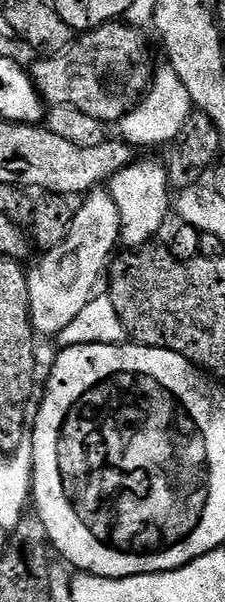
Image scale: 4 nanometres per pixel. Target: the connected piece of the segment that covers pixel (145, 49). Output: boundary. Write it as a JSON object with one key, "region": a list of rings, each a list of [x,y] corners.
{"region":[[[122,20],[105,22],[94,30],[79,33],[67,50],[39,57],[39,62],[32,66],[32,77],[42,101],[50,106],[72,104],[72,108],[80,108],[82,112],[88,112],[88,116],[96,116],[96,120],[107,124],[121,122],[142,103],[156,69],[156,62],[150,59],[150,46],[142,34],[145,33],[139,27]]]}

